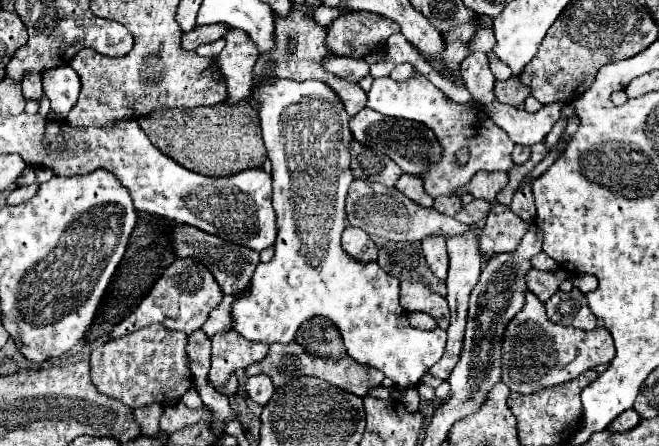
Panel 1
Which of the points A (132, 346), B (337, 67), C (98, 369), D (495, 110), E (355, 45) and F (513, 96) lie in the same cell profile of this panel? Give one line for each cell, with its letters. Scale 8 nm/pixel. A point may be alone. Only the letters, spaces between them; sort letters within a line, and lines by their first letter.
A C
B
D
E
F

